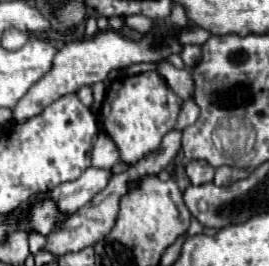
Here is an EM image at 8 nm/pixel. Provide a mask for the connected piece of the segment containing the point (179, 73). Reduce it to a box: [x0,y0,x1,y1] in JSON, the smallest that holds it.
[157,62,193,100]

